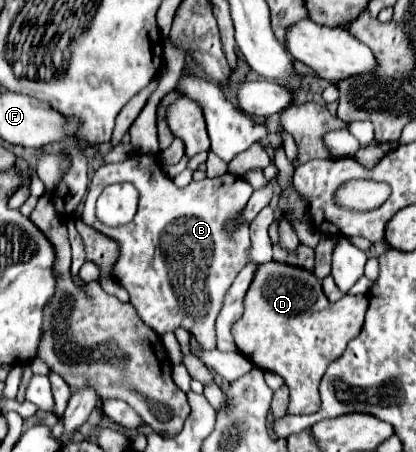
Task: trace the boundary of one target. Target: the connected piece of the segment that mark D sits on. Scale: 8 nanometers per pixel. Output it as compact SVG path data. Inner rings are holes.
M280 262L258 264L244 296L244 314L232 324L232 336L254 366L284 378L290 388L290 414L312 414L320 408L318 384L328 364L360 334L366 308L368 296L364 294L346 294L342 300L330 302L312 270Z

